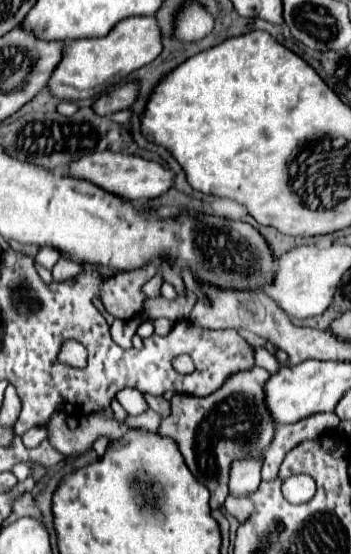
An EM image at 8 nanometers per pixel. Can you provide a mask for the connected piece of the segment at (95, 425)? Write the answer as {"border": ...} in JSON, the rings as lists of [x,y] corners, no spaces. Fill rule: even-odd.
{"border":[[[62,411],[52,413],[52,417],[46,423],[46,429],[48,429],[50,445],[66,457],[80,455],[92,449],[98,437],[108,437],[110,441],[114,441],[114,439],[122,439],[124,435],[118,421],[102,419],[96,415],[88,415],[80,419],[80,425],[76,429],[70,429],[66,425],[66,415]]]}

